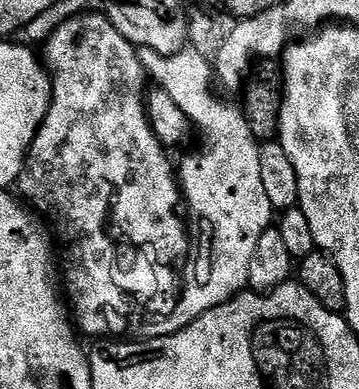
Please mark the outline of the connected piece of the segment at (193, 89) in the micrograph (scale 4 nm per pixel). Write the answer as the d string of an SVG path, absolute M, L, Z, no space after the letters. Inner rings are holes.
M186 46L174 56L164 56L148 50L141 52L141 61L146 75L155 83L158 89L164 90L187 114L189 120L205 135L205 149L193 152L182 164L179 164L179 183L184 207L187 209L187 220L191 225L191 261L189 277L184 277L183 291L176 297L172 305L173 313L169 316L169 328L178 332L183 330L195 318L199 318L207 310L227 302L232 296L239 296L249 288L251 274L251 258L255 254L255 246L259 238L271 227L275 220L275 209L267 198L263 187L262 167L260 166L261 144L244 117L242 109L235 103L221 104L219 97L213 93L215 89L215 68L211 60Z

